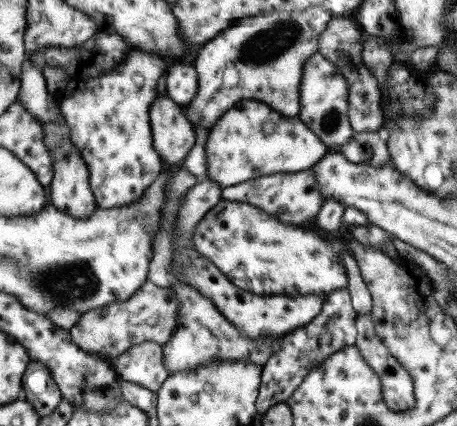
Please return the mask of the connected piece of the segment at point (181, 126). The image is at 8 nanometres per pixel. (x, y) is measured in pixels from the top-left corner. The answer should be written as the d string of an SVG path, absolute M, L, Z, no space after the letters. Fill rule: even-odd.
M165 92L159 96L156 93L156 99L152 102L148 115L152 130L152 145L164 167L172 164L181 165L195 140L195 131L184 114L184 107L173 102Z

